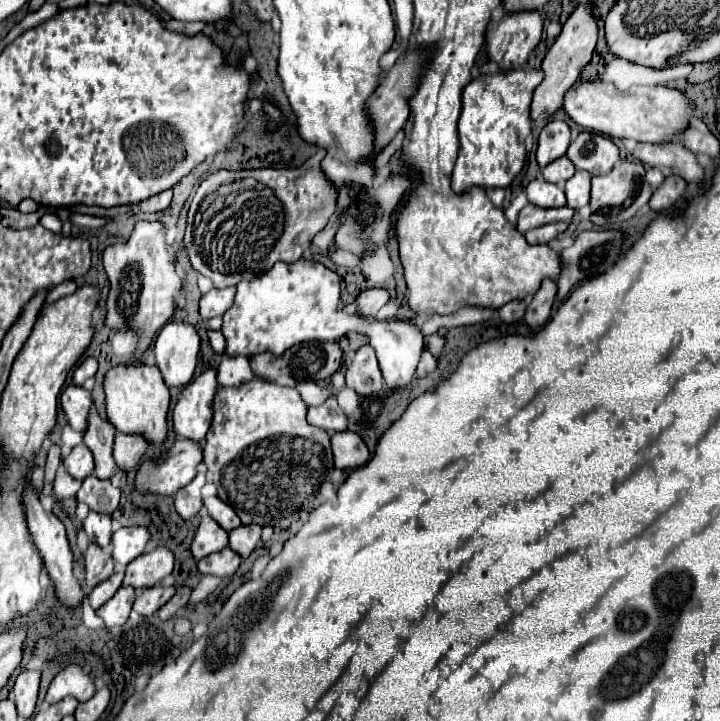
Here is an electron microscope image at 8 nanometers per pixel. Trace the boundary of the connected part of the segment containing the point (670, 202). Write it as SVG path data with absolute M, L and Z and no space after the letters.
M666 178L664 184L658 190L654 190L650 198L650 208L654 212L672 210L682 200L684 190L686 190L686 182L682 182L682 178Z

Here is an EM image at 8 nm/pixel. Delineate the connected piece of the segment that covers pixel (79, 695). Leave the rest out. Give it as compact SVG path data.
M68 666L52 680L46 692L46 704L56 704L66 696L74 696L78 702L86 702L92 698L92 694L94 694L92 678L84 674L80 666Z

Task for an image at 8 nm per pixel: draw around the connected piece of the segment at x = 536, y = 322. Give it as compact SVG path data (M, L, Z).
M546 278L540 286L540 290L534 294L530 306L526 308L526 316L524 316L524 322L528 328L536 330L540 328L548 318L550 318L550 312L552 312L552 304L554 304L554 296L556 296L556 282Z

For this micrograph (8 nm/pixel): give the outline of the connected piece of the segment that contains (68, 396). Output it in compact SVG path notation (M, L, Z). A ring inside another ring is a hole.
M70 384L70 386L66 386L66 390L60 396L60 404L62 404L64 414L68 416L70 426L76 432L82 432L86 428L86 418L92 408L92 394L88 390L84 390L82 386Z

